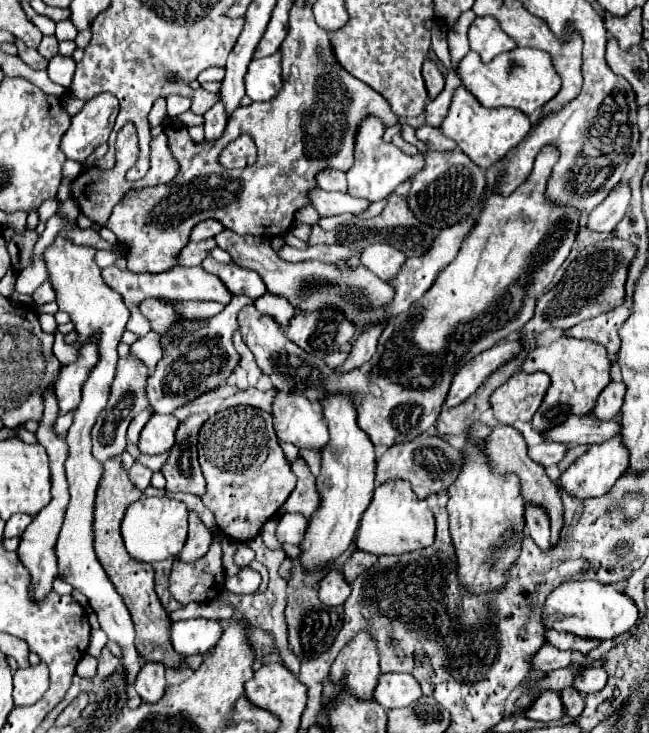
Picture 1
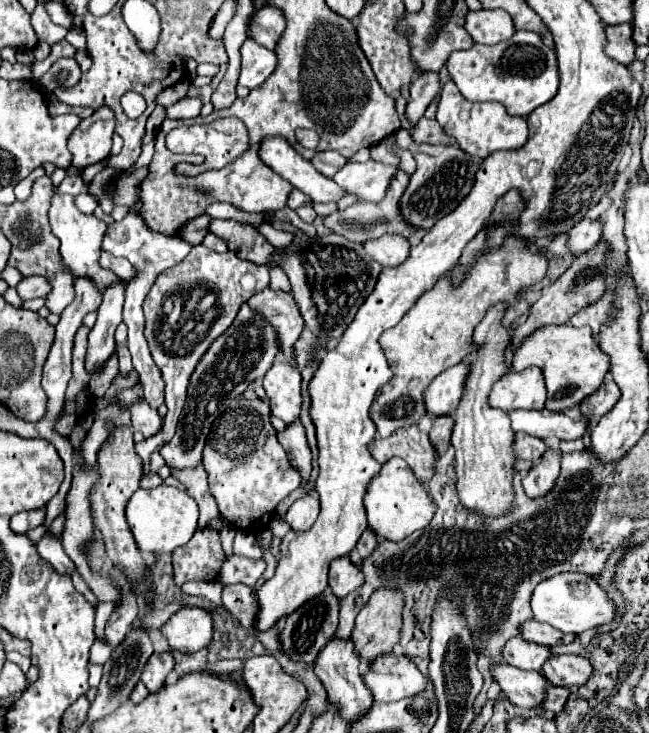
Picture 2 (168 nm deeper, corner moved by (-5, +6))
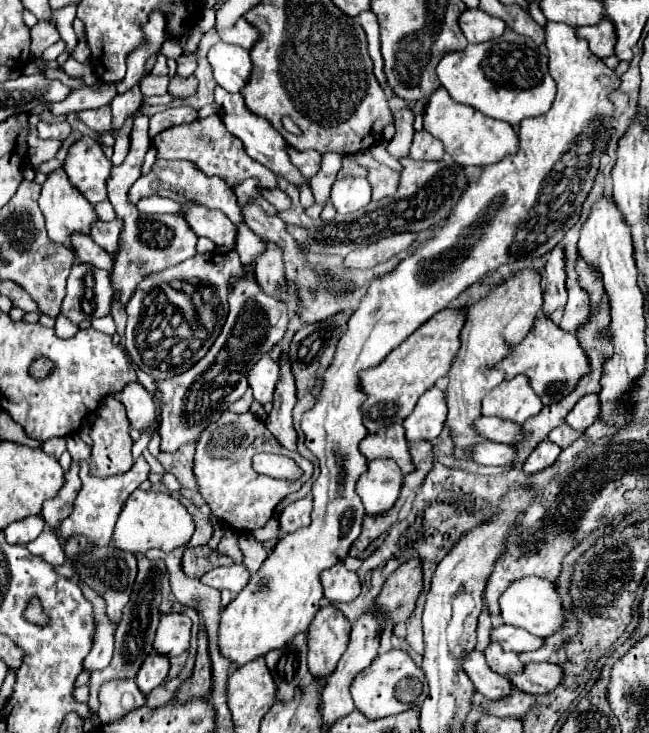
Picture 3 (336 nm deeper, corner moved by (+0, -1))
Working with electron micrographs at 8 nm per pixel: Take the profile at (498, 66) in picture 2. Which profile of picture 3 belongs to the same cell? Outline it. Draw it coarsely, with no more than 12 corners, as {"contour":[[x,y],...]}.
{"contour":[[506,29],[446,53],[454,101],[510,125],[554,101],[546,45]]}

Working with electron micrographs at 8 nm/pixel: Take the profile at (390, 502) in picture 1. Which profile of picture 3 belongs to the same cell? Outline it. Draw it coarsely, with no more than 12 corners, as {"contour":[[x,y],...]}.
{"contour":[[392,459],[368,461],[356,483],[368,515],[398,499],[404,475]]}

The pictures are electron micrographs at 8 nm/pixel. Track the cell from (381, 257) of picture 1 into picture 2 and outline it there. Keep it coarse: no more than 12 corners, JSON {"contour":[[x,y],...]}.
{"contour":[[397,234],[365,242],[365,252],[381,266],[399,266],[409,242]]}

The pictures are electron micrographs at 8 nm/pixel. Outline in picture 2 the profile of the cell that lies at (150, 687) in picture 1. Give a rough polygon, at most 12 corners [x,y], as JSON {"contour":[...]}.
{"contour":[[171,652],[153,654],[143,668],[141,682],[159,692],[173,670]]}

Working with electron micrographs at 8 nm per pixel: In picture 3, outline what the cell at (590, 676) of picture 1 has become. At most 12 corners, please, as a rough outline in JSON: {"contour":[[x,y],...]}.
{"contour":[[526,663],[510,677],[530,695],[554,691],[562,681],[556,663]]}

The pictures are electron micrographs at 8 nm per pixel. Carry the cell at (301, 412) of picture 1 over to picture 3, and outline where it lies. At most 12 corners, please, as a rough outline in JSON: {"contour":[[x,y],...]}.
{"contour":[[260,357],[248,373],[258,403],[270,403],[278,361]]}

